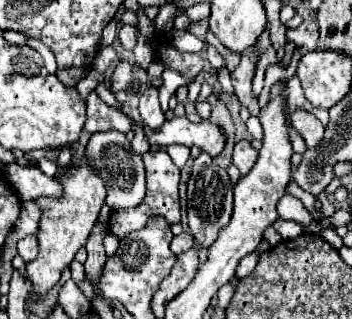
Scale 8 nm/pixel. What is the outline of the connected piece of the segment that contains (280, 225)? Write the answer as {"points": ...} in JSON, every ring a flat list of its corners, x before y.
{"points":[[280,217,274,221,272,227,274,227,284,239,294,239,294,237,298,237,298,235,304,233,304,229,302,229,300,223,296,223,296,221,284,221,284,219,280,219]]}

